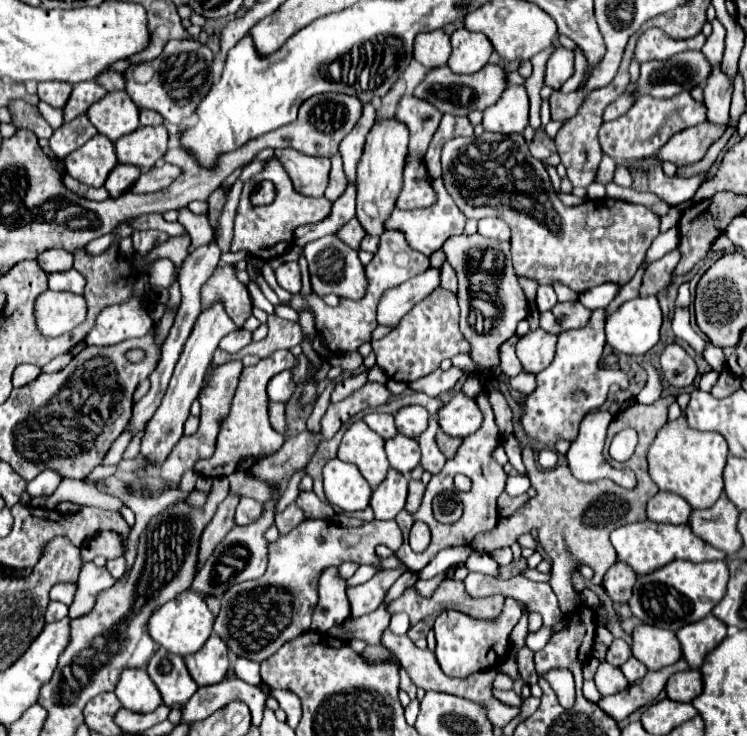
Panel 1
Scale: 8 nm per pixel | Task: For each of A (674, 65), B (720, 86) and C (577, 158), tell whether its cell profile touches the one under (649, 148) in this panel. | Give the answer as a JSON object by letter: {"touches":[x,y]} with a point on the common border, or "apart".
{"A":{"touches":[664,98]},"B":{"touches":[705,110]},"C":{"touches":[598,139]}}

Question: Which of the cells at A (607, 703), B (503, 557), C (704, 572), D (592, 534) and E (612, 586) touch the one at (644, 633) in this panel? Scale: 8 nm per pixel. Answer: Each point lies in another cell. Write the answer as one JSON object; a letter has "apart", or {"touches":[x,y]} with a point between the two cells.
{"A":{"touches":[666,666]},"B":"apart","C":{"touches":[657,626]},"D":"apart","E":"apart"}

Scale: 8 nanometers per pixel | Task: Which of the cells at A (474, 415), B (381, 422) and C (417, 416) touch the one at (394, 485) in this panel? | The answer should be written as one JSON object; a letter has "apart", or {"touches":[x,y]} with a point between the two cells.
{"A":"apart","B":"apart","C":"apart"}

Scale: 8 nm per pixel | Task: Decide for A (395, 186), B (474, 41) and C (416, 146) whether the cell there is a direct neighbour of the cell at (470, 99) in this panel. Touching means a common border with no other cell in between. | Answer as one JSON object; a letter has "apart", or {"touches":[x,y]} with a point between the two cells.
{"A":"apart","B":{"touches":[465,74]},"C":{"touches":[428,102]}}

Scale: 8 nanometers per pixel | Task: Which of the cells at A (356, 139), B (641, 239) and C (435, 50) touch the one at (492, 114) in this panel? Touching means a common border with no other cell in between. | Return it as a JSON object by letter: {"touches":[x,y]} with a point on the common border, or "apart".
{"A":"apart","B":{"touches":[502,133]},"C":"apart"}

